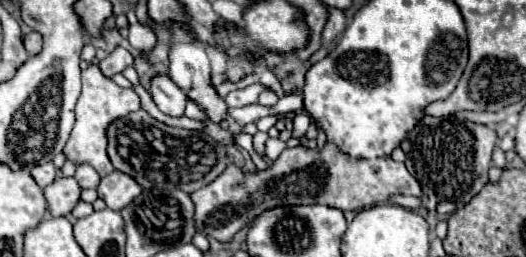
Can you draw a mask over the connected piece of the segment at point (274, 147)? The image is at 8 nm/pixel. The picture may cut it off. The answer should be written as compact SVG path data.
M268 138L265 145L265 155L270 160L274 161L286 147L286 143L279 138Z

